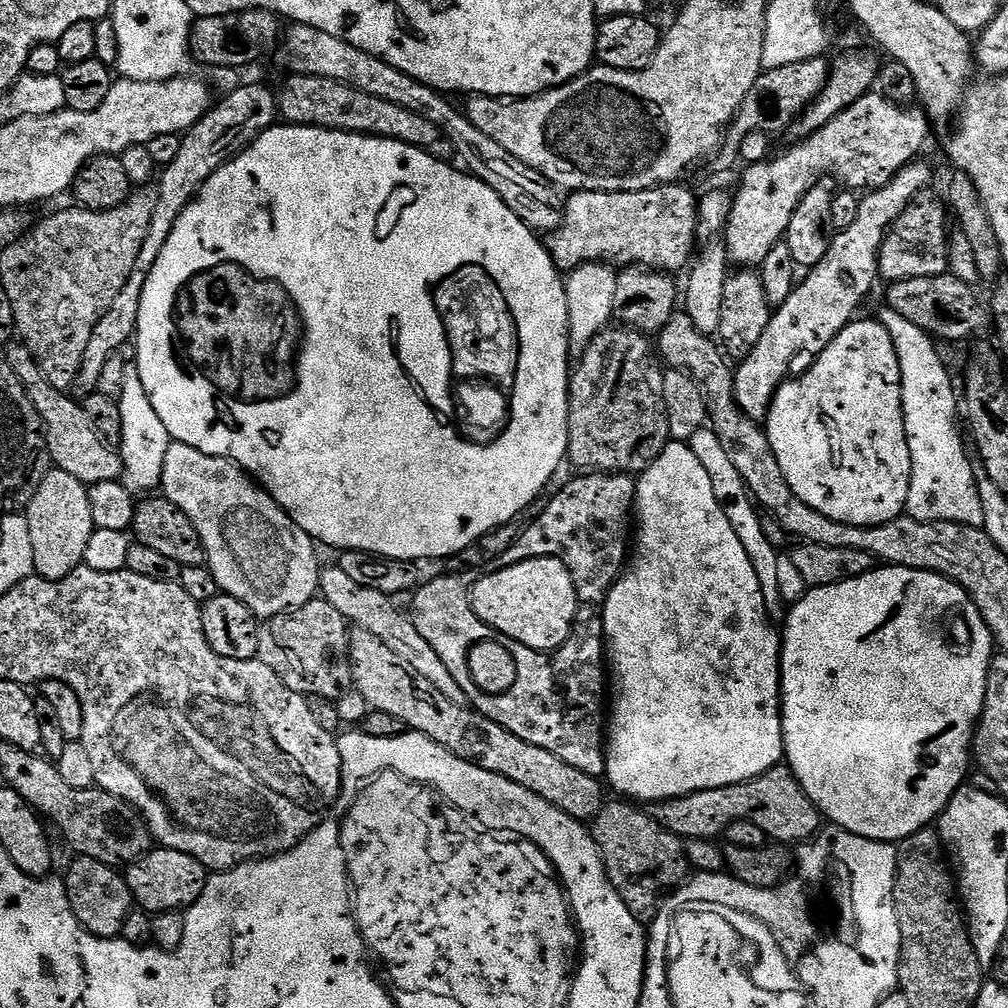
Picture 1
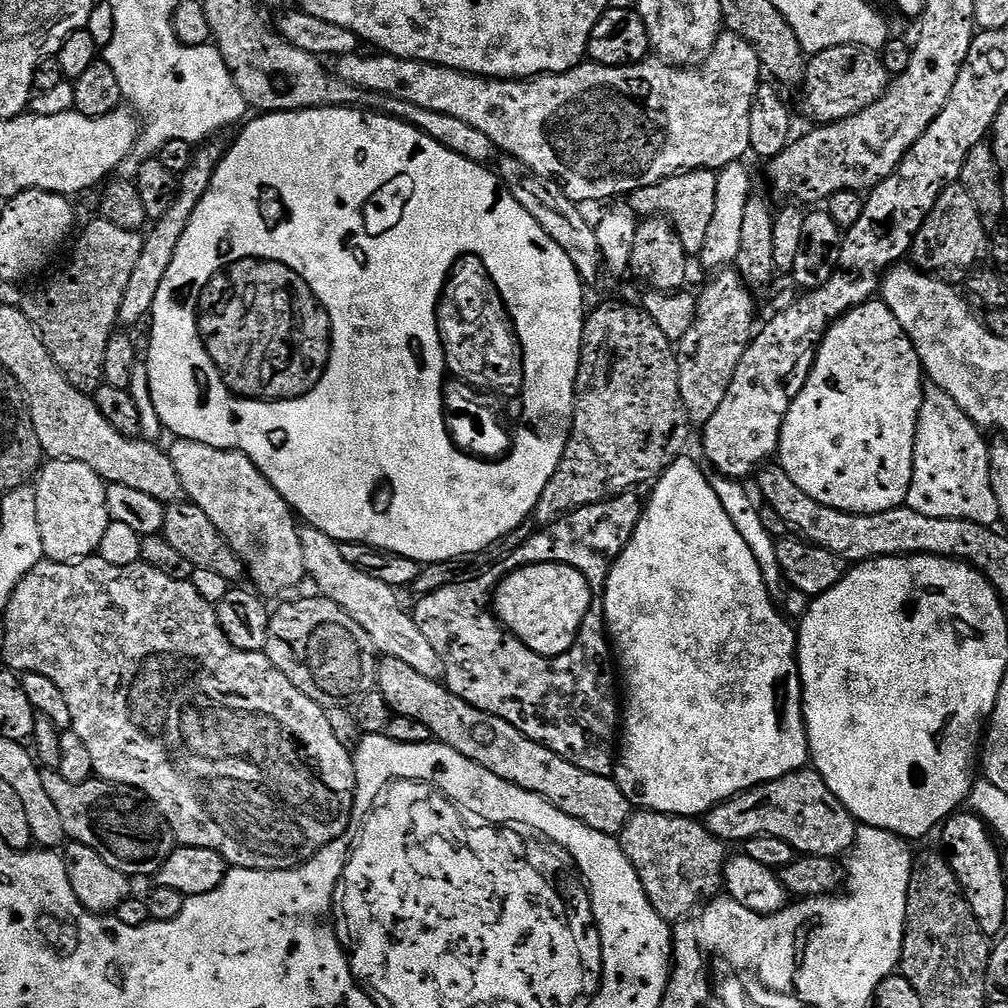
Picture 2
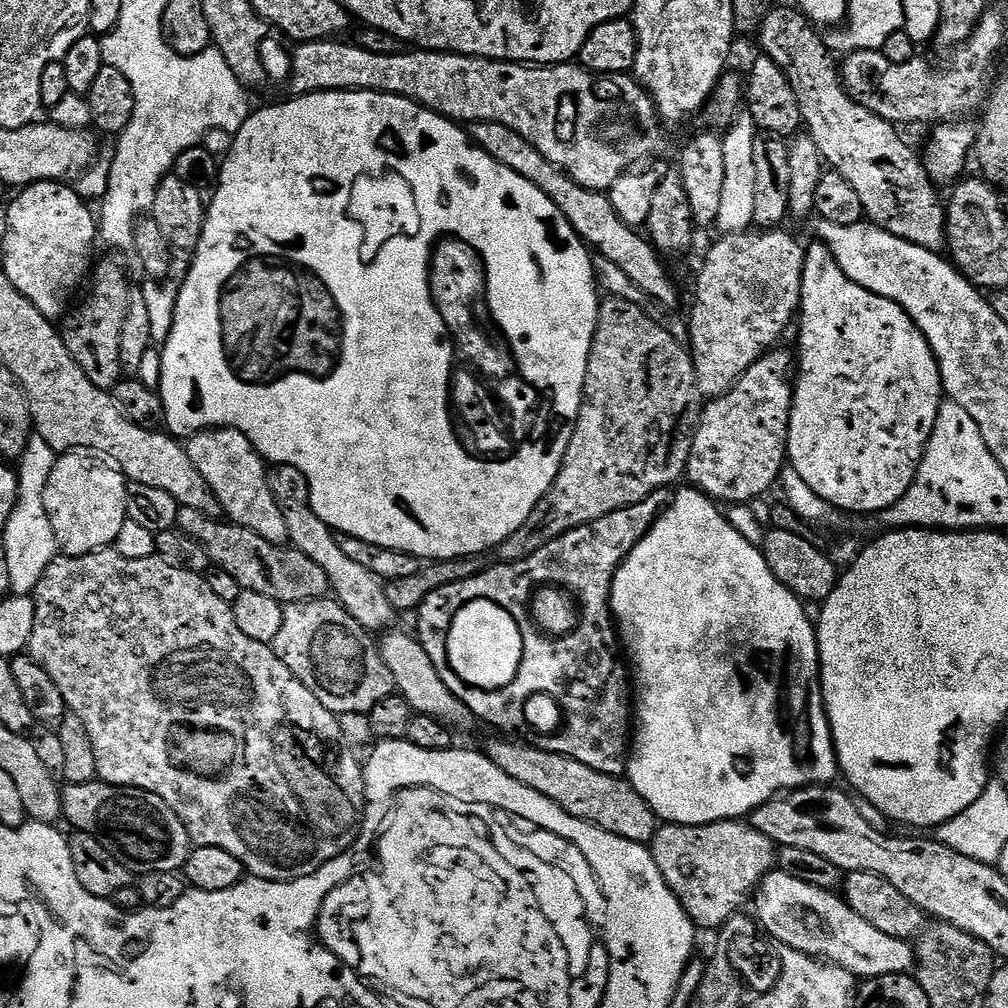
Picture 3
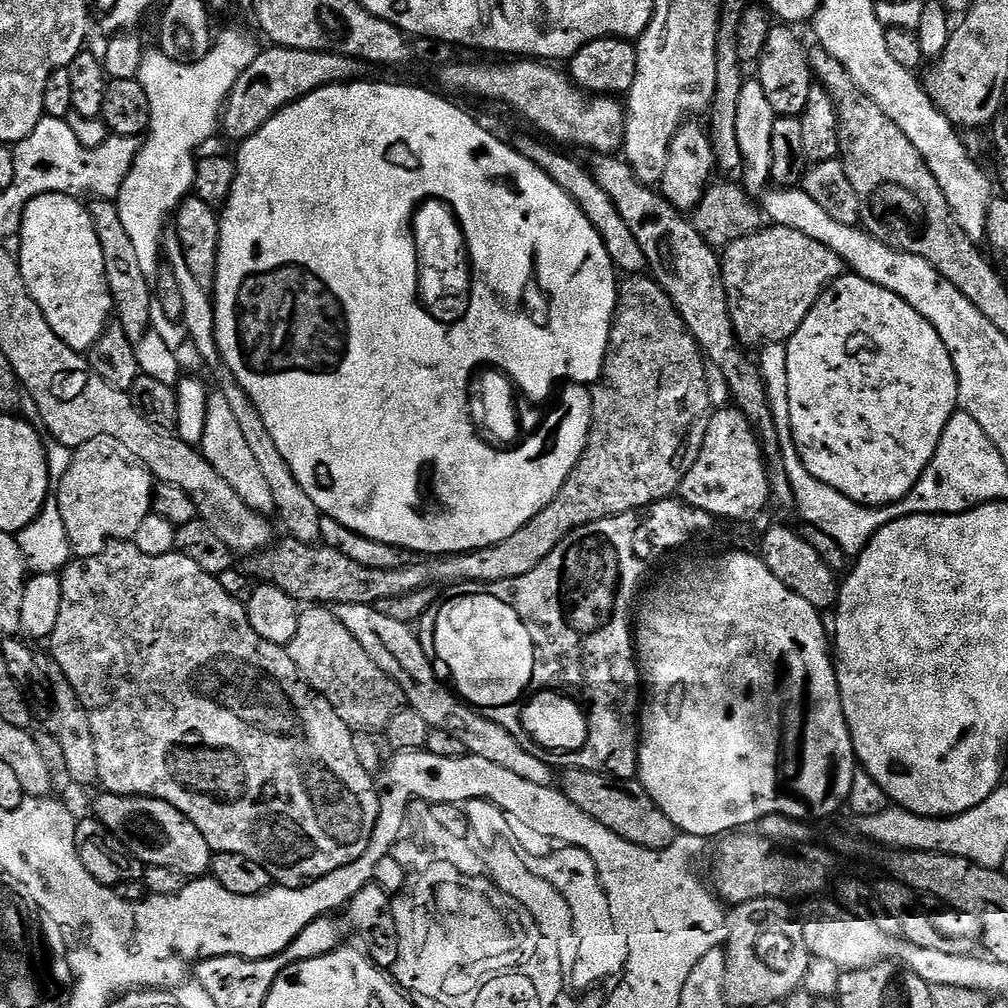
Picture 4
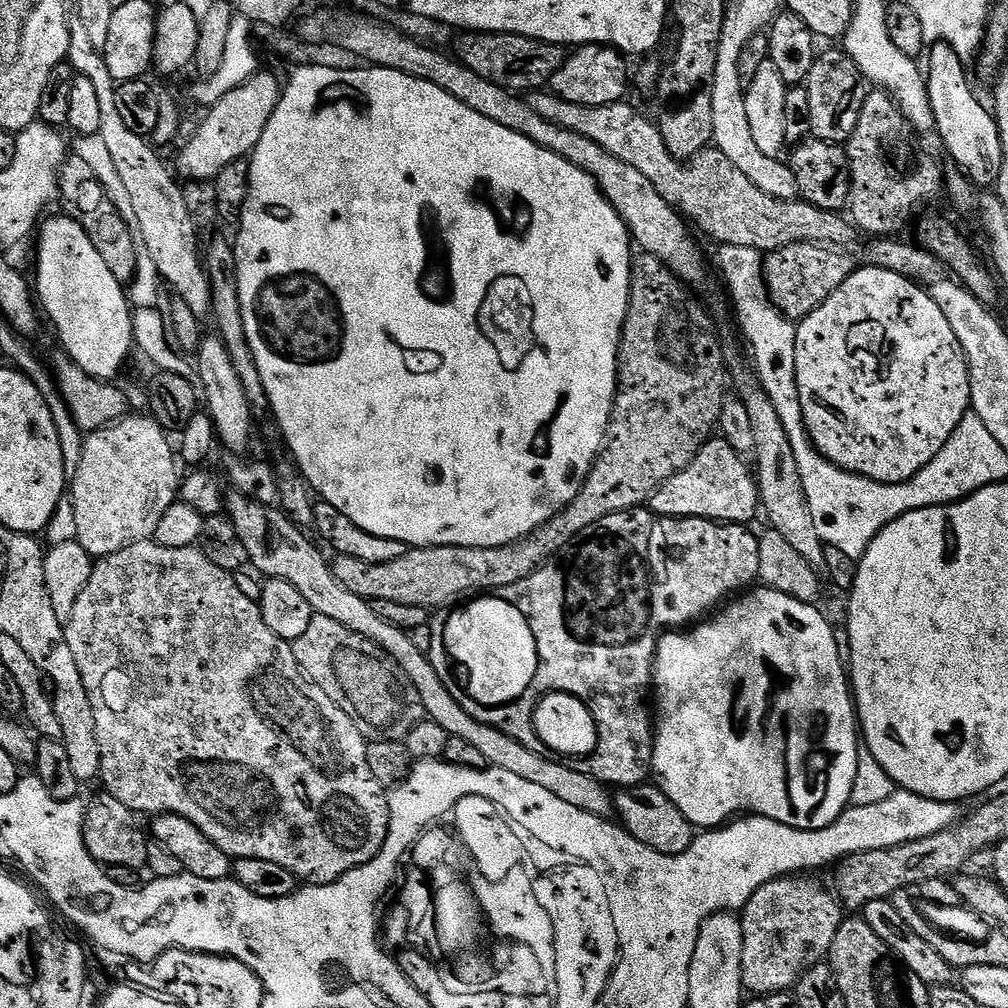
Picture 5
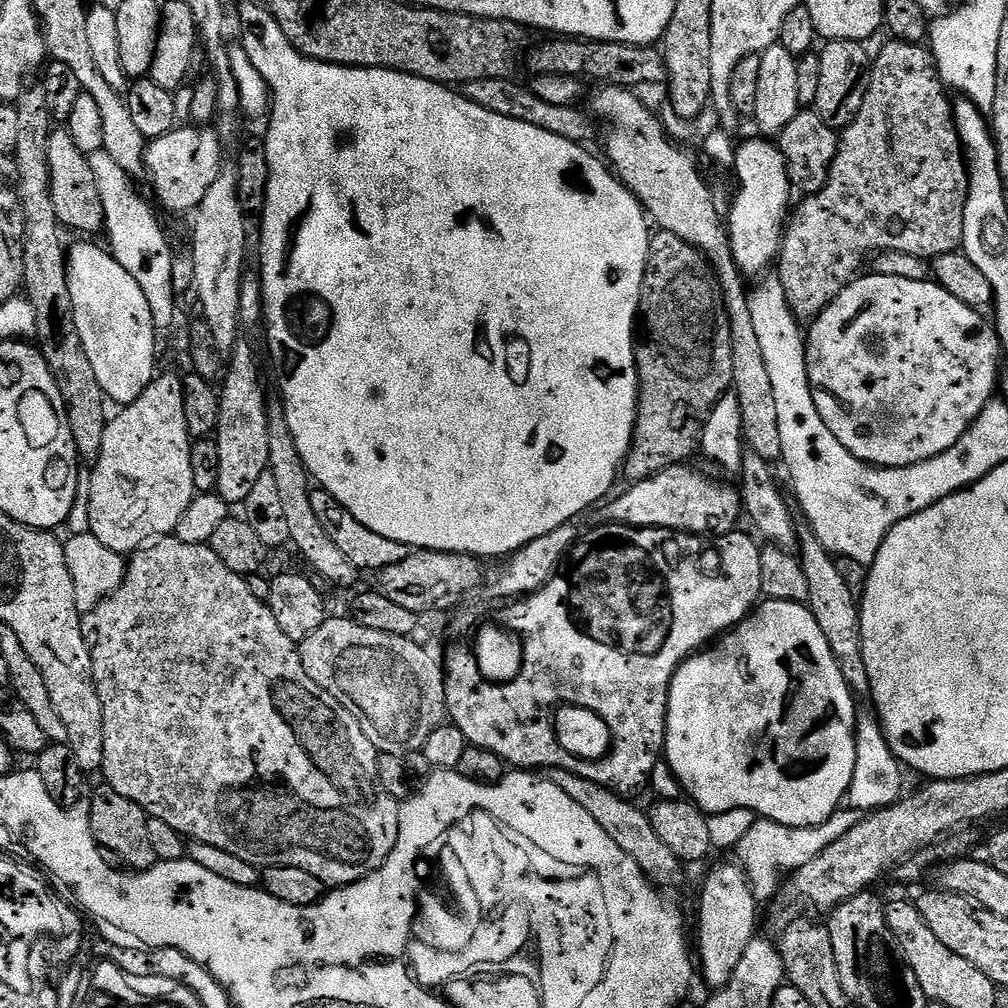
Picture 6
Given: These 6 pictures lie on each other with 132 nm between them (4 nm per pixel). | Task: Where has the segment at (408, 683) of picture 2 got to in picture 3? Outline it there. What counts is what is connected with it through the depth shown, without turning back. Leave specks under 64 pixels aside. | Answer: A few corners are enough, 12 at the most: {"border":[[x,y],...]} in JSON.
{"border":[[512,738],[486,755],[585,820],[651,845],[658,817],[627,779]]}

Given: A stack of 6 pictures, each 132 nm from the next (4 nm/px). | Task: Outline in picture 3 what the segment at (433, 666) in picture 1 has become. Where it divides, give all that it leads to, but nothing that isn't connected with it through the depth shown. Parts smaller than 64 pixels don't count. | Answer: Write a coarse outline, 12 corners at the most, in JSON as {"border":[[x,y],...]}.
{"border":[[273,467],[268,485],[291,547],[314,558],[367,632],[398,613],[385,581],[339,544],[310,502],[306,474]]}

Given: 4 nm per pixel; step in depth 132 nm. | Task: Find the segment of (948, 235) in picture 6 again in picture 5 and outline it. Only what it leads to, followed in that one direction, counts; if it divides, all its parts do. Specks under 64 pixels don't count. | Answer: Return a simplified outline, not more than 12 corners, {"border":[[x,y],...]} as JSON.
{"border":[[869,91],[846,145],[847,215],[892,238],[946,188],[895,100]]}

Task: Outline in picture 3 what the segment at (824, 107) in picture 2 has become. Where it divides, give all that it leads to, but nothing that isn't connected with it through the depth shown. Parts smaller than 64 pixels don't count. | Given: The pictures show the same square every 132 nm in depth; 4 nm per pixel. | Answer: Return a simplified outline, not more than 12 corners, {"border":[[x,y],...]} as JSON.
{"border":[[984,13],[949,64],[842,60],[844,88],[897,126],[960,122],[987,101],[1004,16]]}

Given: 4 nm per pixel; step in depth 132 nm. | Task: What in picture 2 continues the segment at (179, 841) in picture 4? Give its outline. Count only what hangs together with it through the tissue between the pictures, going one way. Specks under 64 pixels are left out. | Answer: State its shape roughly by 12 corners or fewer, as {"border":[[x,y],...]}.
{"border":[[45,771],[68,840],[130,878],[178,846],[145,792]]}

